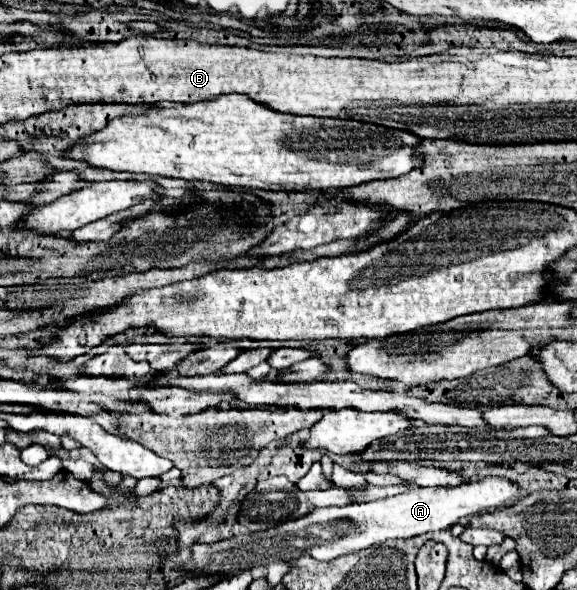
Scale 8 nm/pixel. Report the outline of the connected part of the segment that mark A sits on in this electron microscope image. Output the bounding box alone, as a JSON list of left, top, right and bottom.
[174,476,522,574]

